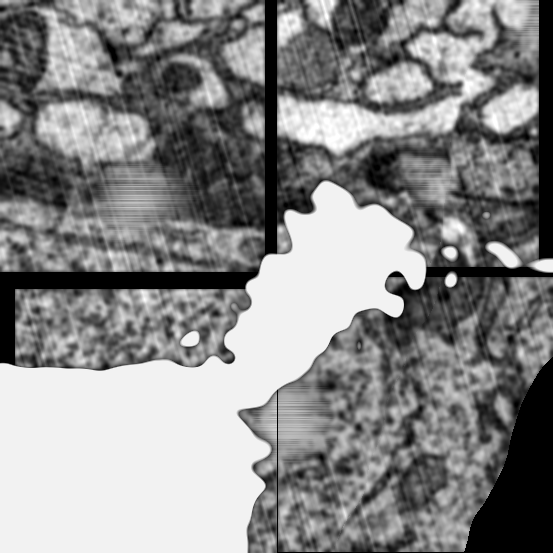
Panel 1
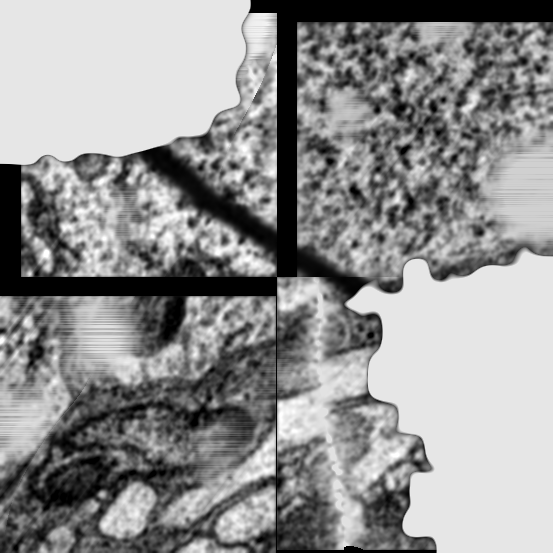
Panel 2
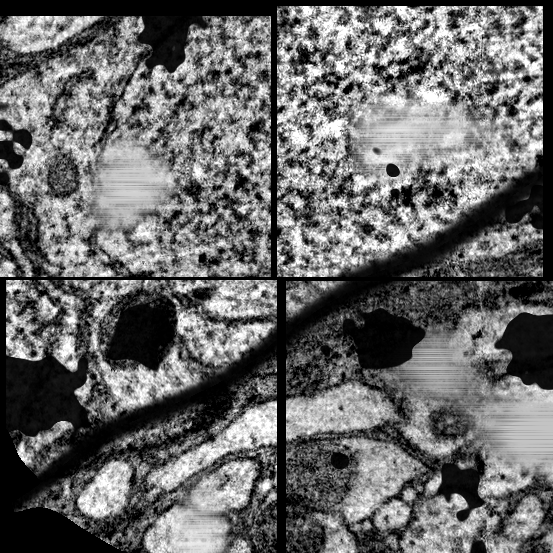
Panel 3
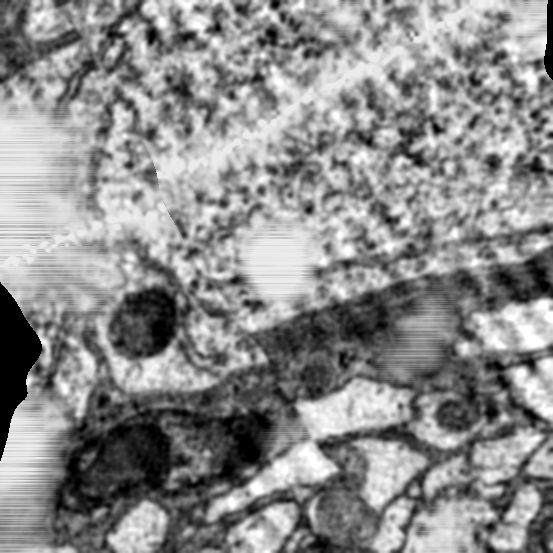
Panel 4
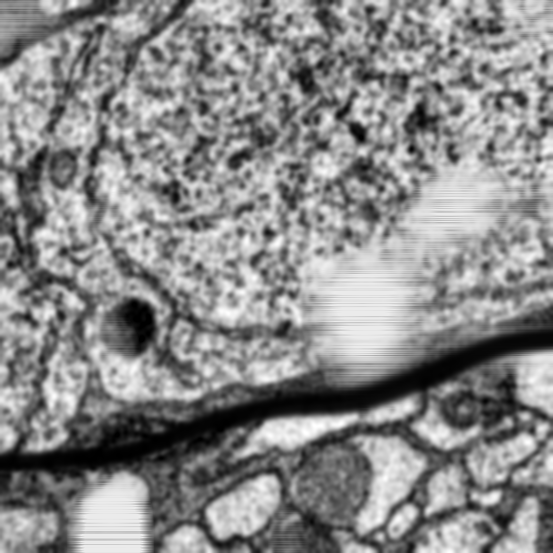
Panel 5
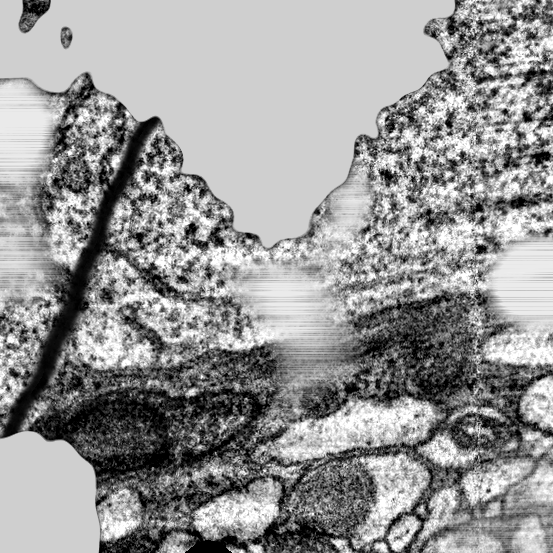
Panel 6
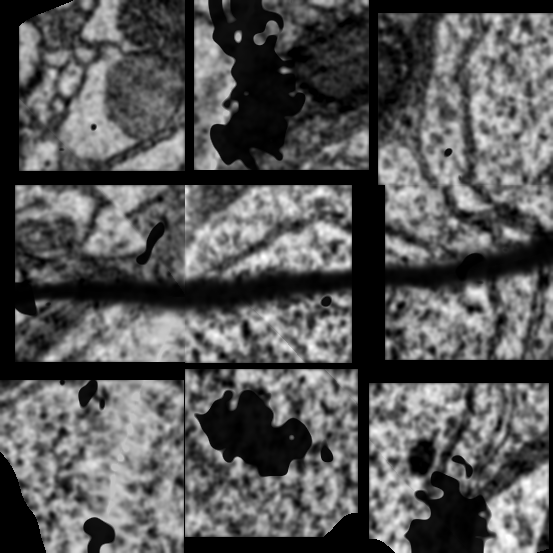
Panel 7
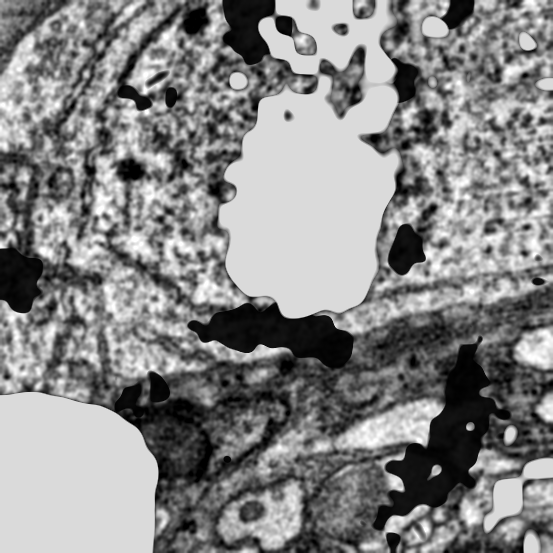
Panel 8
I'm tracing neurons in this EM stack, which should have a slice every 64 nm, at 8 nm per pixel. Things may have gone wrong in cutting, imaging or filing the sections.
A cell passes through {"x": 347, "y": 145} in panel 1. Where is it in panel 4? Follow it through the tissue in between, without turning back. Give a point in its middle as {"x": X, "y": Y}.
{"x": 363, "y": 405}

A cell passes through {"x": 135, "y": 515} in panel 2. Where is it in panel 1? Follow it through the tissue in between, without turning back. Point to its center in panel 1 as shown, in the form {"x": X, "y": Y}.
{"x": 514, "y": 106}

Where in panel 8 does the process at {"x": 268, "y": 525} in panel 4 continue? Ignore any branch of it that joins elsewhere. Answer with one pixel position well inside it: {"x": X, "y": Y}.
{"x": 276, "y": 515}

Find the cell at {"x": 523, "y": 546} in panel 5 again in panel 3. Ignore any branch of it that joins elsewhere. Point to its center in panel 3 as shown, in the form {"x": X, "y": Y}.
{"x": 520, "y": 527}

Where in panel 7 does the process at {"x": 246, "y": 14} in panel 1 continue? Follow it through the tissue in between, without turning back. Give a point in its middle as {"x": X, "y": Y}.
{"x": 70, "y": 79}

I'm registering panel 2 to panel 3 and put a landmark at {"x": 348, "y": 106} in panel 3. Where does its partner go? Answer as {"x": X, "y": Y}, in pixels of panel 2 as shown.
{"x": 365, "y": 87}

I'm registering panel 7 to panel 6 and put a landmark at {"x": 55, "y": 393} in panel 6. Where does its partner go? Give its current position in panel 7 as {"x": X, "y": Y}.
{"x": 428, "y": 106}

